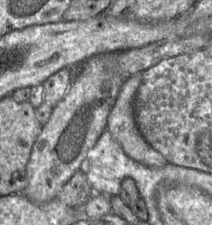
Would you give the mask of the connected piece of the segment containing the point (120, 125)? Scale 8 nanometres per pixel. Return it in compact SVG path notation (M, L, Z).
M142 73L125 80L108 117L106 129L133 160L154 168L168 164L165 157L145 140L136 123L134 100L142 81Z

